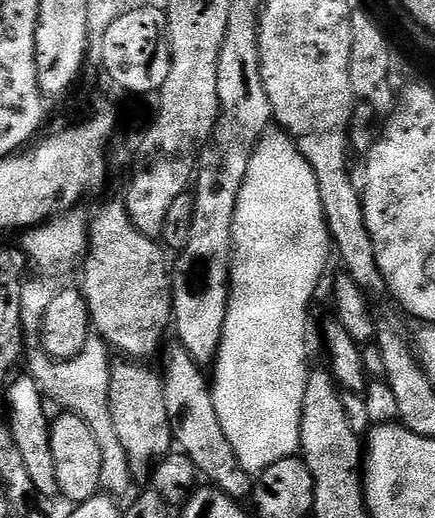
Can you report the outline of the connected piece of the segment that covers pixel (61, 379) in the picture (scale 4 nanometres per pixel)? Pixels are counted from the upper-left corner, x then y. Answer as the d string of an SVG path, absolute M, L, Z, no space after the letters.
M89 335L84 348L70 360L57 360L50 357L41 348L28 353L25 364L28 364L28 375L37 382L43 397L59 405L60 409L77 412L79 416L87 421L90 430L93 431L93 438L100 447L101 469L99 483L100 489L116 498L123 498L131 488L133 477L131 474L131 461L125 454L125 448L121 446L121 440L117 430L113 427L113 418L109 414L109 378L111 377L111 358L107 344L99 336Z

